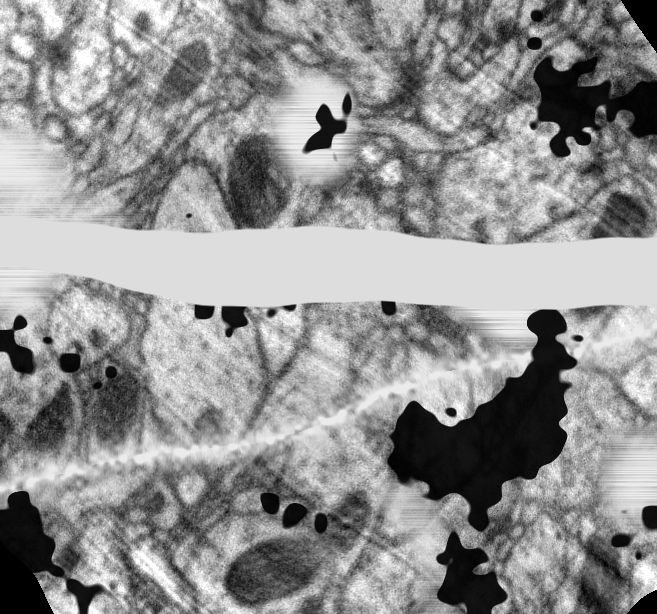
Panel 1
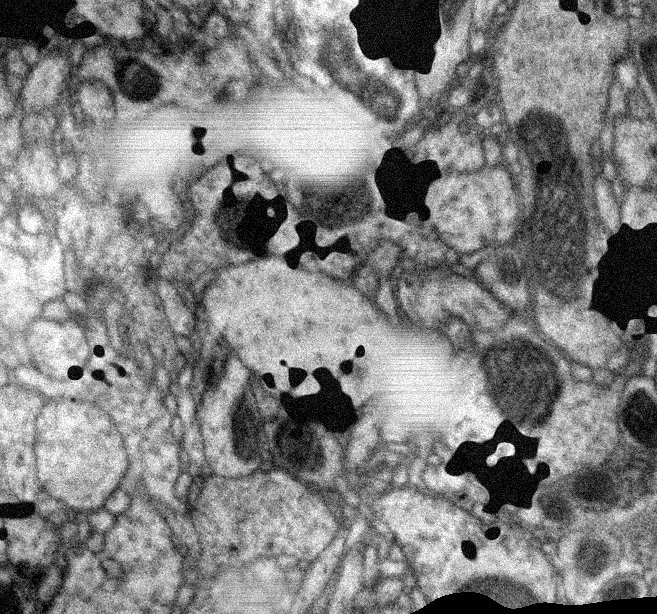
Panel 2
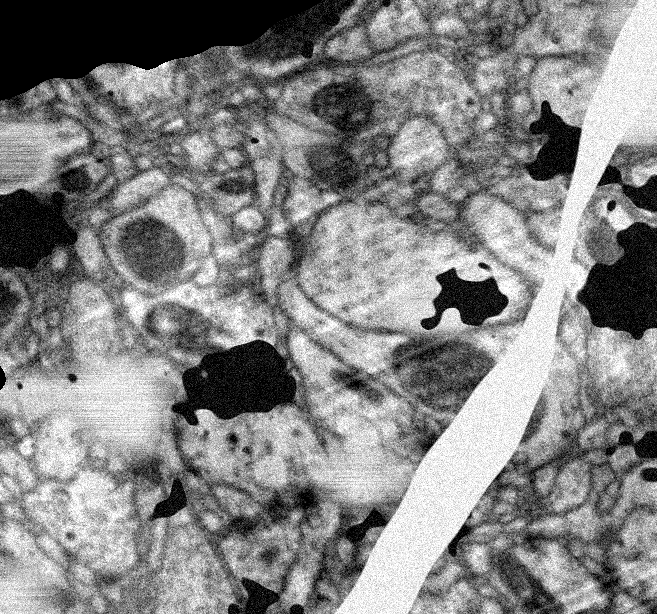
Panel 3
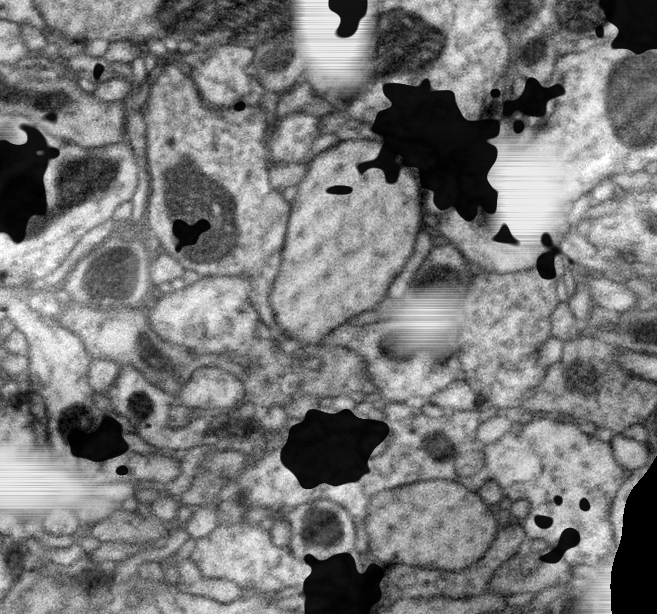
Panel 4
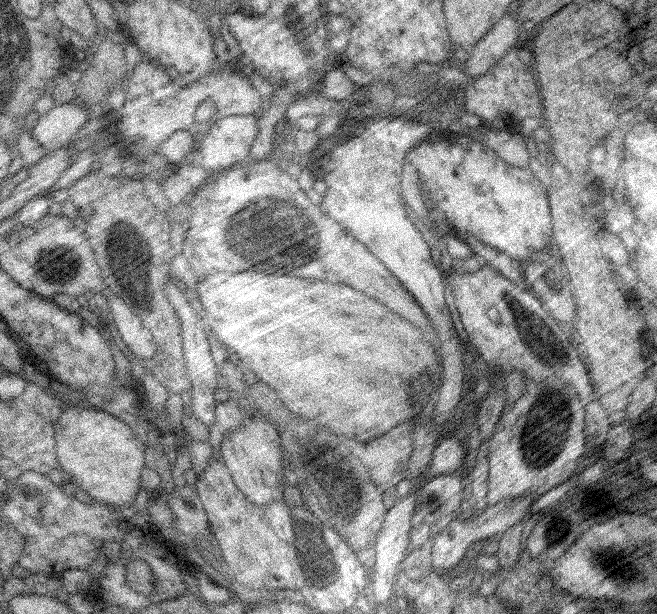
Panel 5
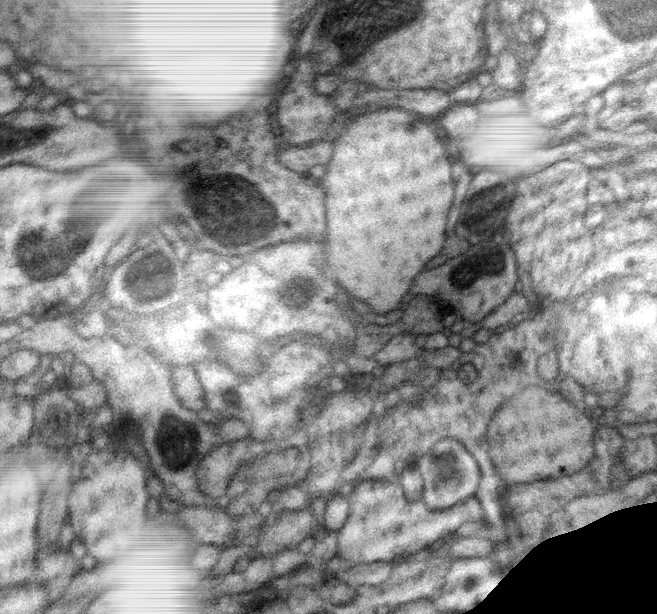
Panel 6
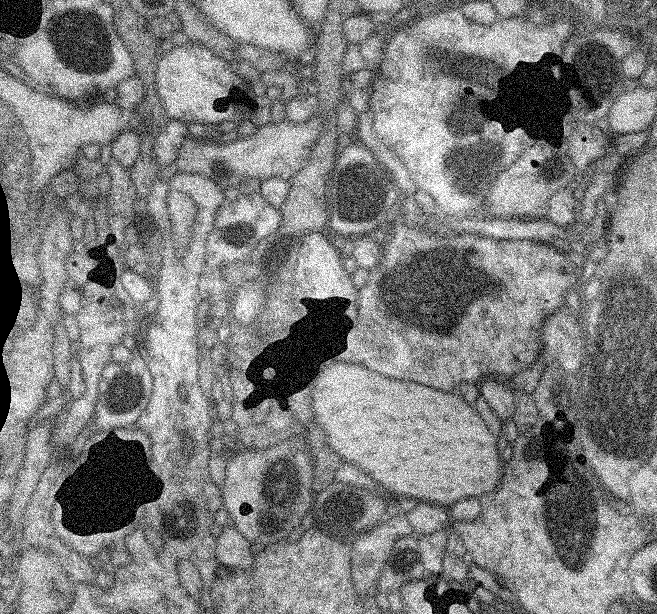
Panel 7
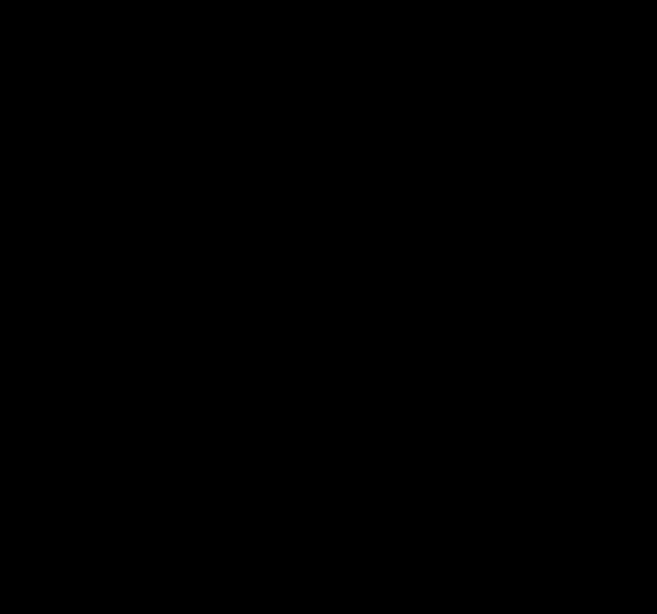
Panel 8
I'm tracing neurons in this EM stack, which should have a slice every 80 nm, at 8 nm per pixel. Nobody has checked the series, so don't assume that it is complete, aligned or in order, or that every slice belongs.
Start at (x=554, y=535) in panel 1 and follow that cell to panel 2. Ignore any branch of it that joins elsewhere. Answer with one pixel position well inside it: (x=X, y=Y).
(x=636, y=150)

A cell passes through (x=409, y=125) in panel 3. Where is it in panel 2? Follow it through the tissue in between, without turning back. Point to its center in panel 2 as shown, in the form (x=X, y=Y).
(x=233, y=431)

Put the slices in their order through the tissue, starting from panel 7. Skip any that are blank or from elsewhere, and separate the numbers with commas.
7, 4, 6, 2, 1, 5, 3

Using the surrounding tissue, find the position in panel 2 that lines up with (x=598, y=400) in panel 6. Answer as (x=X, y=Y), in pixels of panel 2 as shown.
(x=94, y=527)

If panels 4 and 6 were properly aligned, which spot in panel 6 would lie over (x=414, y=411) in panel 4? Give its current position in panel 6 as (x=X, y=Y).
(x=490, y=330)

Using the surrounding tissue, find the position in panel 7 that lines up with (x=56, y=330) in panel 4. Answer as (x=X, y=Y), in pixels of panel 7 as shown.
(x=315, y=142)

